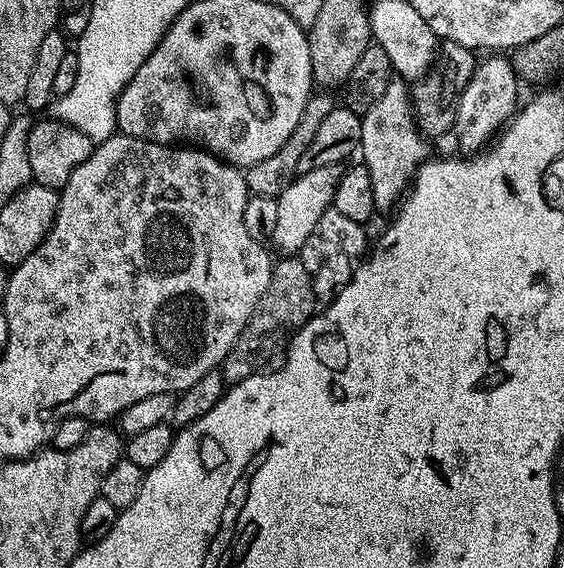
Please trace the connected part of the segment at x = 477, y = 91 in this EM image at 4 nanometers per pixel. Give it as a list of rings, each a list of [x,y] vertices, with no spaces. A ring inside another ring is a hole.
[[[488,53],[477,62],[470,81],[466,81],[466,89],[462,89],[456,102],[454,136],[456,135],[457,145],[464,150],[461,152],[482,151],[495,140],[501,128],[518,110],[516,94],[520,91],[519,86],[521,87],[521,84],[518,82],[517,73],[507,54]]]

